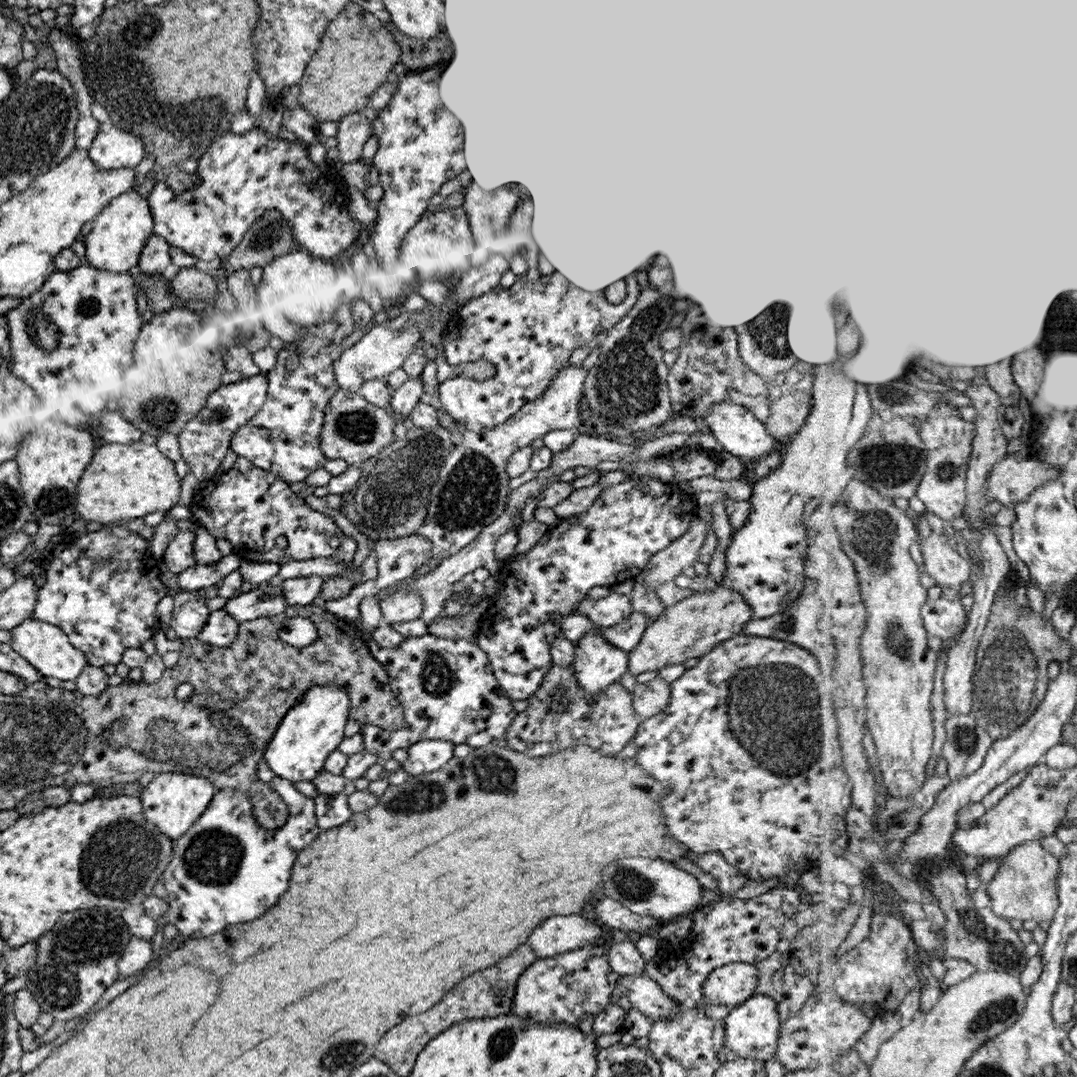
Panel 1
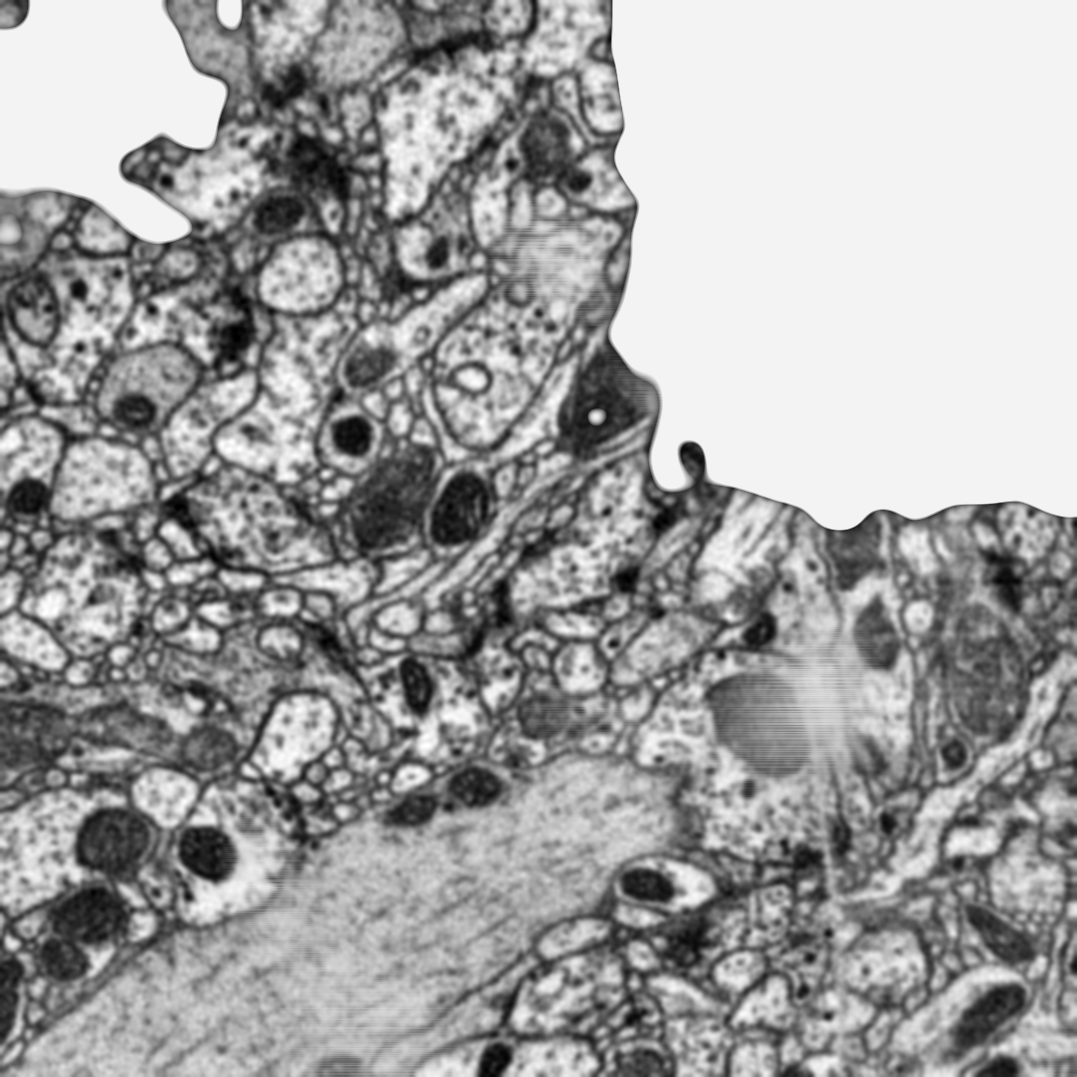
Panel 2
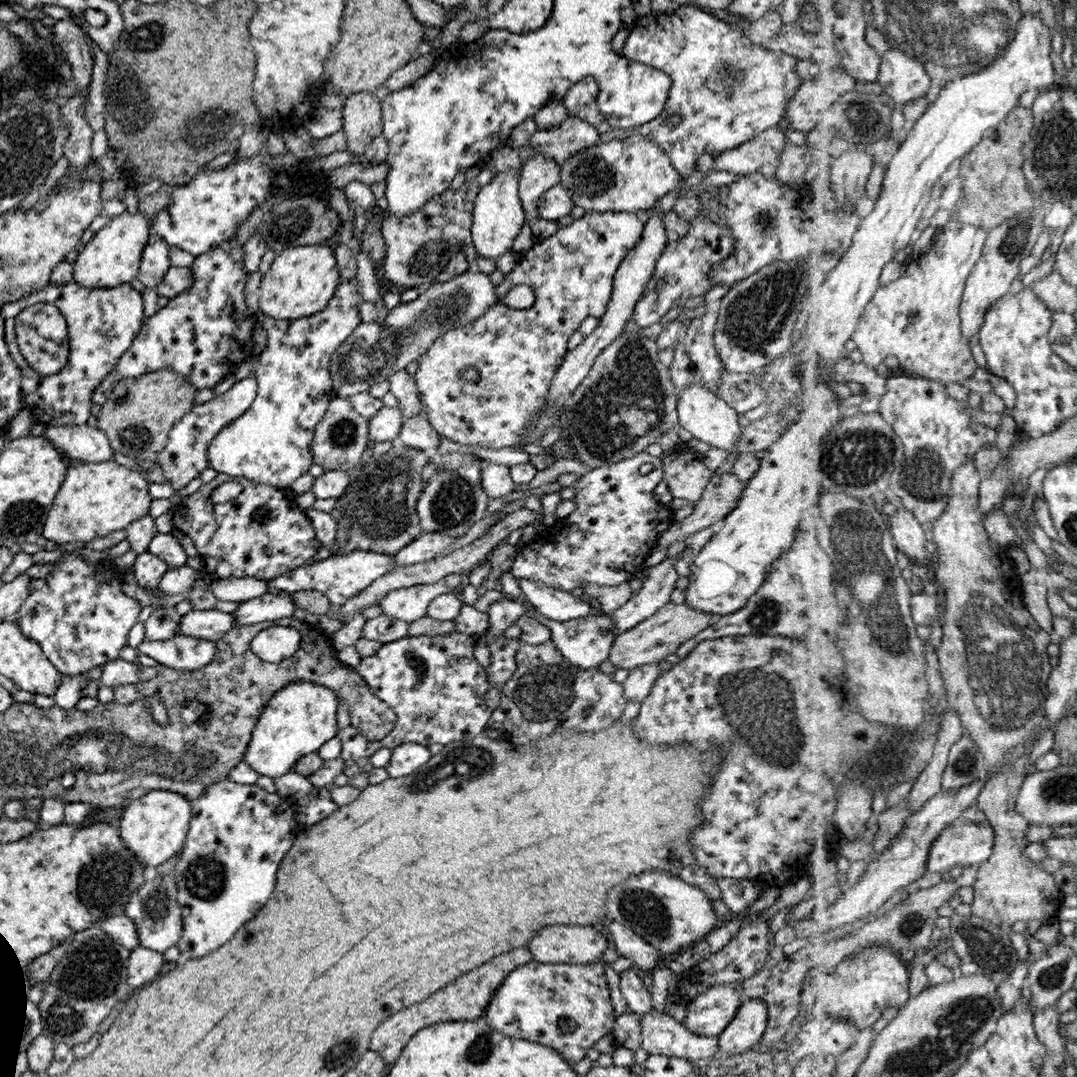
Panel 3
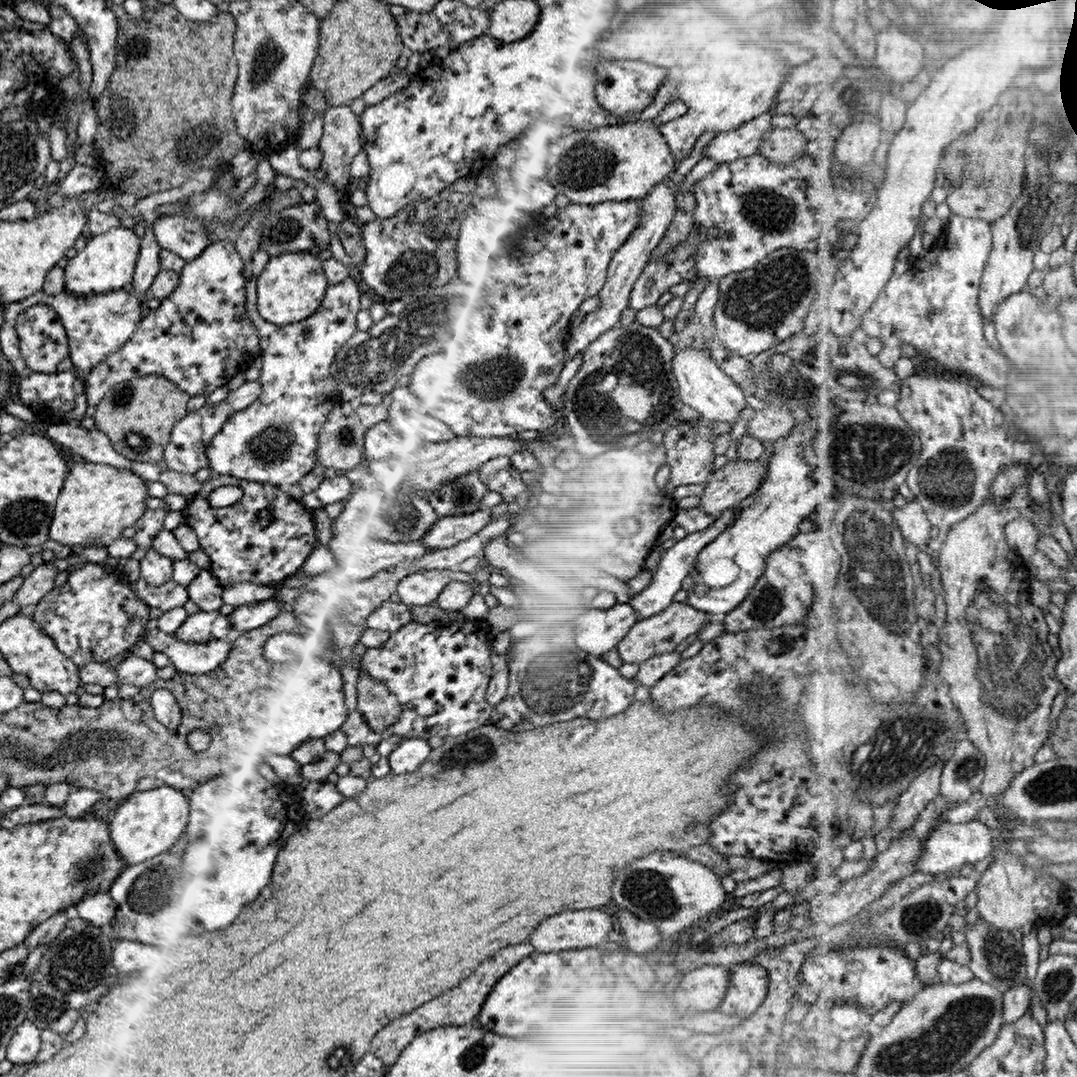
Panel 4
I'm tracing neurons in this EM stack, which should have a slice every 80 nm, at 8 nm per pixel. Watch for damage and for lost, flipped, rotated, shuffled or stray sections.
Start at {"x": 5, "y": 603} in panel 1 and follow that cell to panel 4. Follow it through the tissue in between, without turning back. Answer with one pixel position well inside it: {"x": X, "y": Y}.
{"x": 36, "y": 583}

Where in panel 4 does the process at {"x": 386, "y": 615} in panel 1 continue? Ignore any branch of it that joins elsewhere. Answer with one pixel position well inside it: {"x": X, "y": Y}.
{"x": 422, "y": 587}

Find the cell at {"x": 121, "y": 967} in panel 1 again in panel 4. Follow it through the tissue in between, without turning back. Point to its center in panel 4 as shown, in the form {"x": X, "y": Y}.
{"x": 128, "y": 956}

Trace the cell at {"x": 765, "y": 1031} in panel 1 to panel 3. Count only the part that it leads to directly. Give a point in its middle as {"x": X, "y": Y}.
{"x": 744, "y": 1033}

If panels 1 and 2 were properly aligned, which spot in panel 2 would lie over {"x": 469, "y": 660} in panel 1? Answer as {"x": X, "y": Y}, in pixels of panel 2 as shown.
{"x": 453, "y": 680}

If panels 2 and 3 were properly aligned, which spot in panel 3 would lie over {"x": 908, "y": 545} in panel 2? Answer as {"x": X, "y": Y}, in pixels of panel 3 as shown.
{"x": 909, "y": 544}

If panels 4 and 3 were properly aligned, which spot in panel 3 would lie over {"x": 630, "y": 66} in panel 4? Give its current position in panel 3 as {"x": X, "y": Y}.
{"x": 632, "y": 72}

